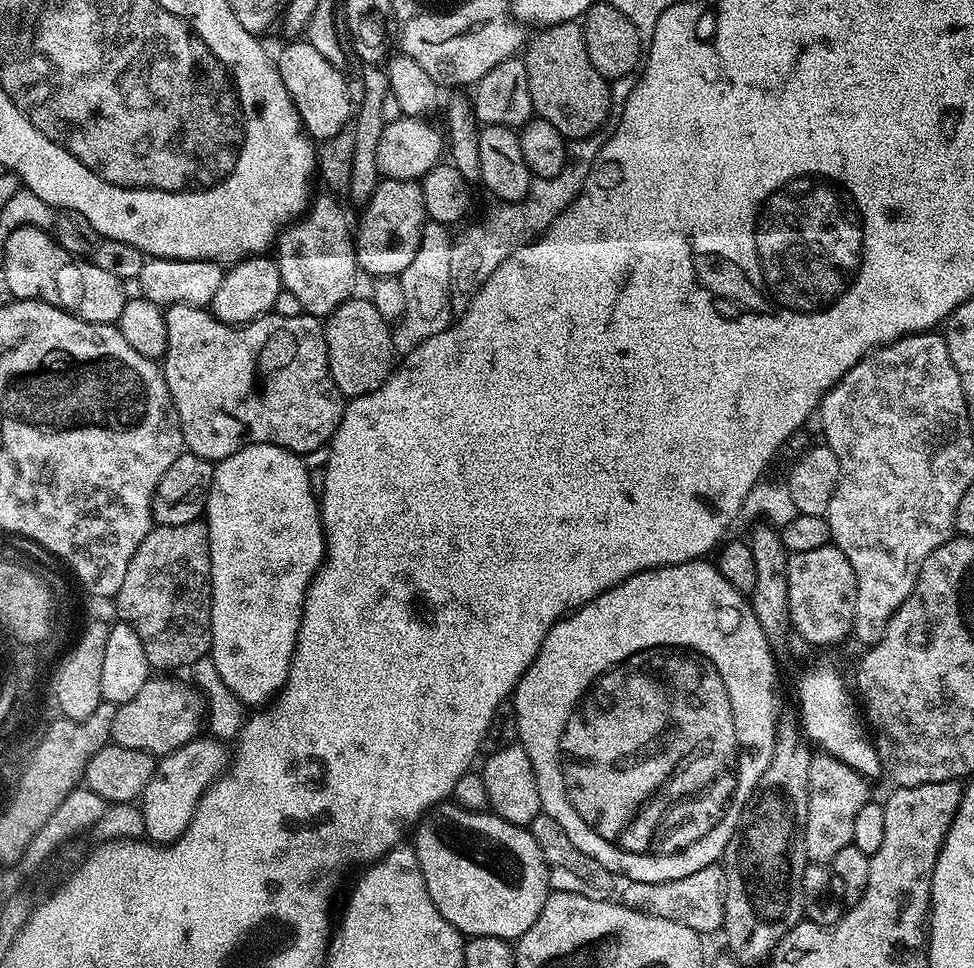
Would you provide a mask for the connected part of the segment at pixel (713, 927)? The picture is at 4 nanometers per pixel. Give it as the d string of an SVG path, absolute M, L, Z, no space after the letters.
M714 863L702 870L694 870L694 874L686 874L686 878L666 882L633 880L623 885L622 902L630 910L650 914L654 918L666 918L666 922L678 922L678 926L690 926L690 930L698 933L718 931L724 926L726 874L719 863Z

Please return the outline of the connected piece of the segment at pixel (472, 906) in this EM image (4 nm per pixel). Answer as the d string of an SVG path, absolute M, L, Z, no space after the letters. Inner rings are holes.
M441 802L428 809L415 825L416 857L422 866L422 878L426 878L426 890L438 906L438 914L446 918L465 937L493 936L509 942L520 939L542 914L542 906L548 901L548 864L544 861L538 842L531 831L519 824L511 824L491 811L471 812L455 802Z

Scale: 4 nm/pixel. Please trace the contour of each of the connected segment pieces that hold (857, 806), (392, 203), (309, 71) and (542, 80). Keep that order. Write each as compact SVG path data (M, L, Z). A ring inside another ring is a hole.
M827 754L813 755L808 775L806 850L812 862L831 862L834 854L852 843L854 818L870 801L869 781L844 762Z
M381 179L374 194L363 205L360 225L354 228L356 262L361 273L369 272L372 278L397 276L420 249L422 230L426 223L424 199L419 183L415 180Z
M296 38L275 57L276 69L282 74L282 82L294 102L304 124L304 131L313 141L323 142L334 138L334 134L345 131L354 116L354 96L348 93L345 73L326 62L318 50L307 39Z
M579 23L550 24L537 32L540 33L527 41L522 52L526 78L530 78L532 111L539 119L555 126L565 140L584 140L594 135L607 122L608 112L613 111L609 81L594 70Z

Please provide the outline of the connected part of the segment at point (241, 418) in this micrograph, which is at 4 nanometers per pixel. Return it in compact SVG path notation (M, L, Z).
M189 304L171 305L164 312L164 317L166 318L166 342L168 345L162 361L162 371L180 419L184 447L187 451L194 453L195 456L201 456L203 460L219 462L230 454L242 450L248 444L273 444L279 448L287 448L290 452L305 454L318 450L319 447L327 445L331 441L344 413L346 398L340 393L330 374L324 326L317 317L305 314L298 318L282 318L275 314L265 314L250 321L249 324L227 324L212 315L207 307L195 308Z

